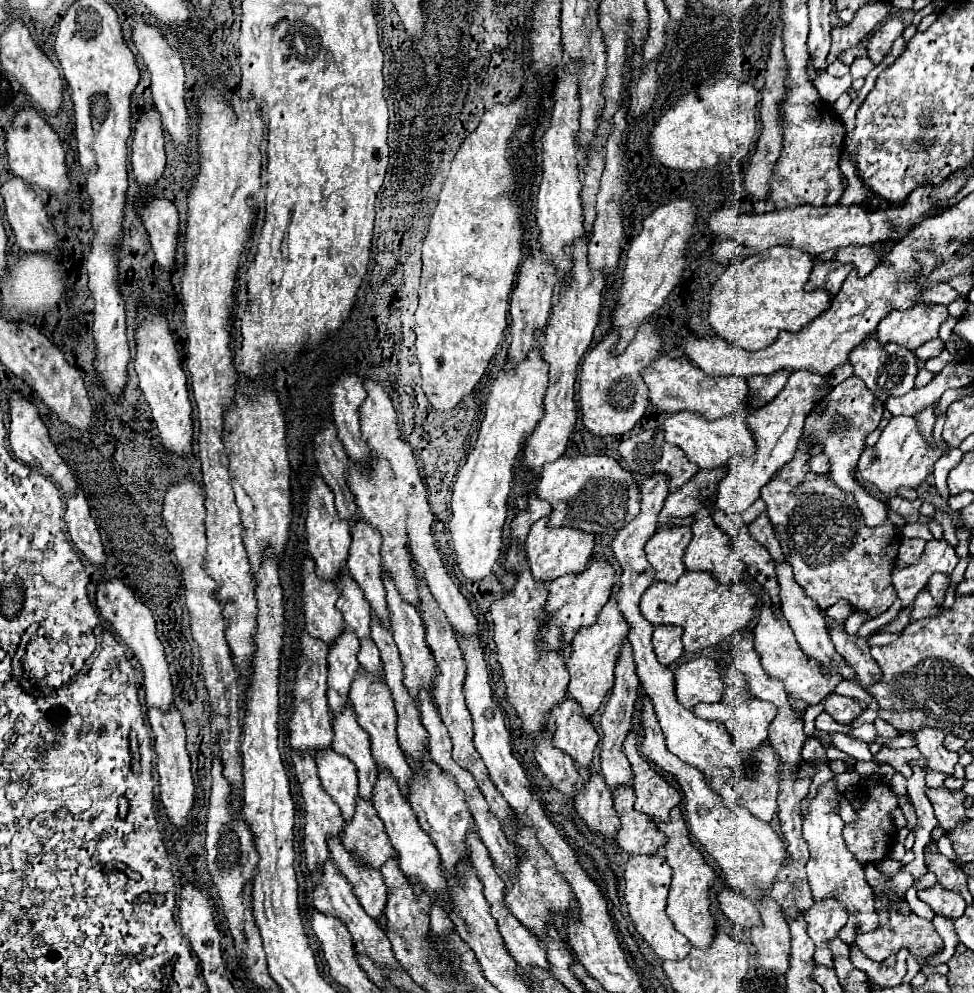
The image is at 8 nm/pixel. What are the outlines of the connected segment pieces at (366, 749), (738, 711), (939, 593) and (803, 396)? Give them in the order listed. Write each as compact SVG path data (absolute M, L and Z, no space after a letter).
M350 701L346 703L346 709L342 709L342 713L332 715L332 729L334 729L334 737L332 737L330 749L336 751L338 755L348 757L356 765L358 783L360 783L358 795L364 797L366 801L370 801L372 787L374 787L374 781L378 775L378 765L376 765L374 757L370 755L370 737L356 723Z
M748 701L748 703L698 703L694 709L696 717L722 721L732 735L736 747L756 749L768 741L768 727L774 721L778 709L768 701Z
M936 573L934 577L930 577L928 585L930 585L932 597L934 597L938 603L942 603L942 601L944 601L944 595L946 595L946 589L948 589L948 585L950 585L950 577L944 575L944 573Z
M796 371L788 377L784 389L766 407L760 407L746 417L746 425L754 433L758 449L754 451L754 457L732 457L728 461L728 475L718 485L716 507L724 509L726 513L742 515L754 501L760 499L760 489L782 465L786 465L794 457L798 439L802 437L802 425L808 413L812 413L812 409L816 407L818 397L824 393L822 381L826 381L826 377L818 377L808 371Z

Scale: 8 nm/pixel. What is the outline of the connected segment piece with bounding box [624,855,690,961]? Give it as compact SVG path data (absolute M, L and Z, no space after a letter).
M636 855L636 857L630 857L626 863L624 901L626 901L628 917L632 919L634 929L642 935L642 939L658 955L660 961L684 959L690 953L690 943L686 941L686 937L674 931L672 921L666 915L666 897L668 897L670 877L672 877L672 869L662 855L654 855L654 857Z

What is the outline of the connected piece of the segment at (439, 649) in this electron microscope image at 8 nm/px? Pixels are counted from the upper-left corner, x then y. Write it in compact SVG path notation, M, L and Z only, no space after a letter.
M416 569L416 575L418 575L418 579L420 579L420 583L418 583L420 609L418 609L418 611L420 611L420 617L422 617L424 629L426 629L426 643L428 643L428 647L430 647L430 653L432 653L432 657L434 657L434 661L436 661L436 671L438 671L436 677L434 677L434 691L432 691L432 695L434 695L434 701L436 701L436 705L438 705L438 713L440 713L440 717L442 717L442 723L446 725L446 729L448 729L448 733L450 733L450 739L452 739L452 747L454 747L452 757L454 757L454 761L456 761L462 769L466 769L466 771L472 773L472 777L474 777L474 781L478 783L480 791L484 793L484 797L486 797L486 801L488 801L492 813L498 817L498 821L500 821L502 825L506 825L508 819L510 819L512 809L510 809L510 805L504 801L504 797L498 793L498 789L494 787L494 783L490 781L490 775L488 775L488 771L486 771L486 767L484 767L484 761L482 761L482 757L478 757L478 751L474 749L474 743L472 743L472 721L470 721L470 711L466 711L464 693L462 693L466 663L462 661L462 653L460 653L460 649L458 649L458 641L454 639L454 629L452 629L452 625L446 621L442 609L440 609L438 603L434 601L432 593L430 593L430 589L428 589L426 581L422 579L422 575L420 575L418 569Z

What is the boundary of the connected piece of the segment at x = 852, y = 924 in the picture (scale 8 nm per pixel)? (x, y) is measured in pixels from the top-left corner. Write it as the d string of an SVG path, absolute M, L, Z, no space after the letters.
M848 921L842 929L840 929L840 933L838 933L838 937L846 943L846 945L852 945L854 943L854 929L858 927L858 921Z

